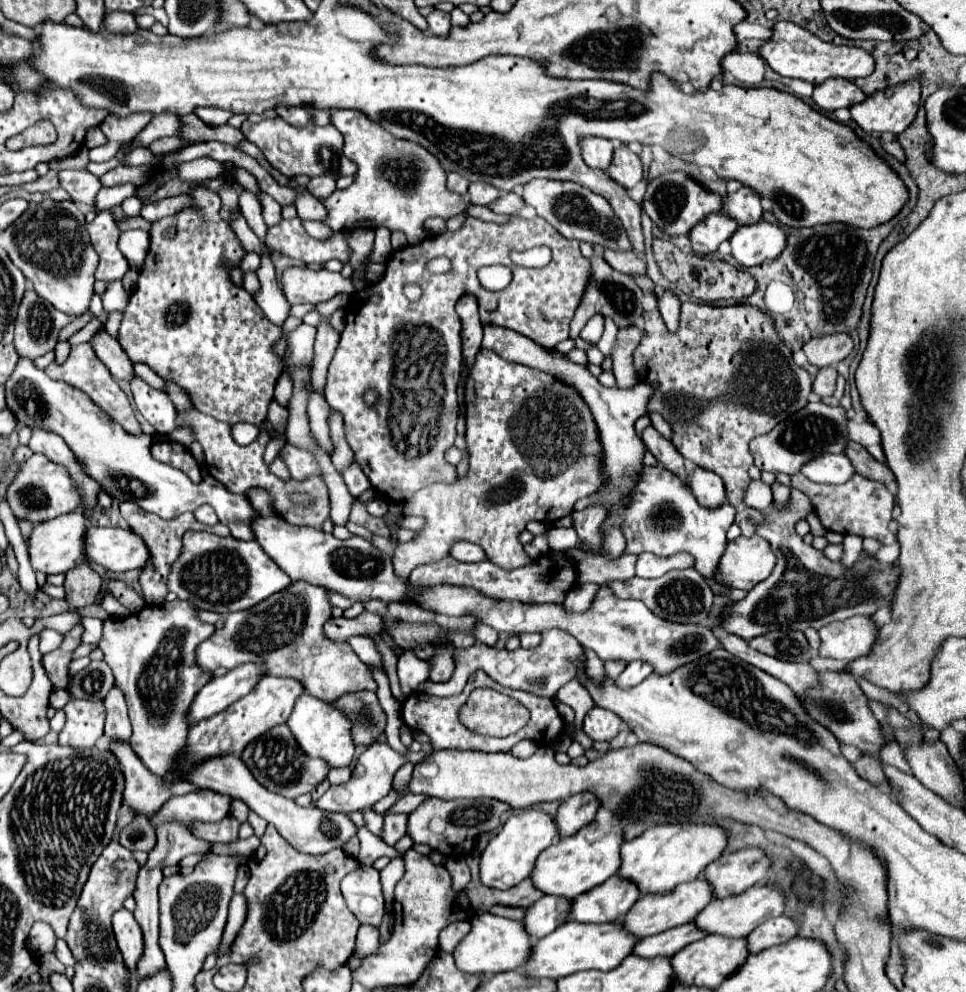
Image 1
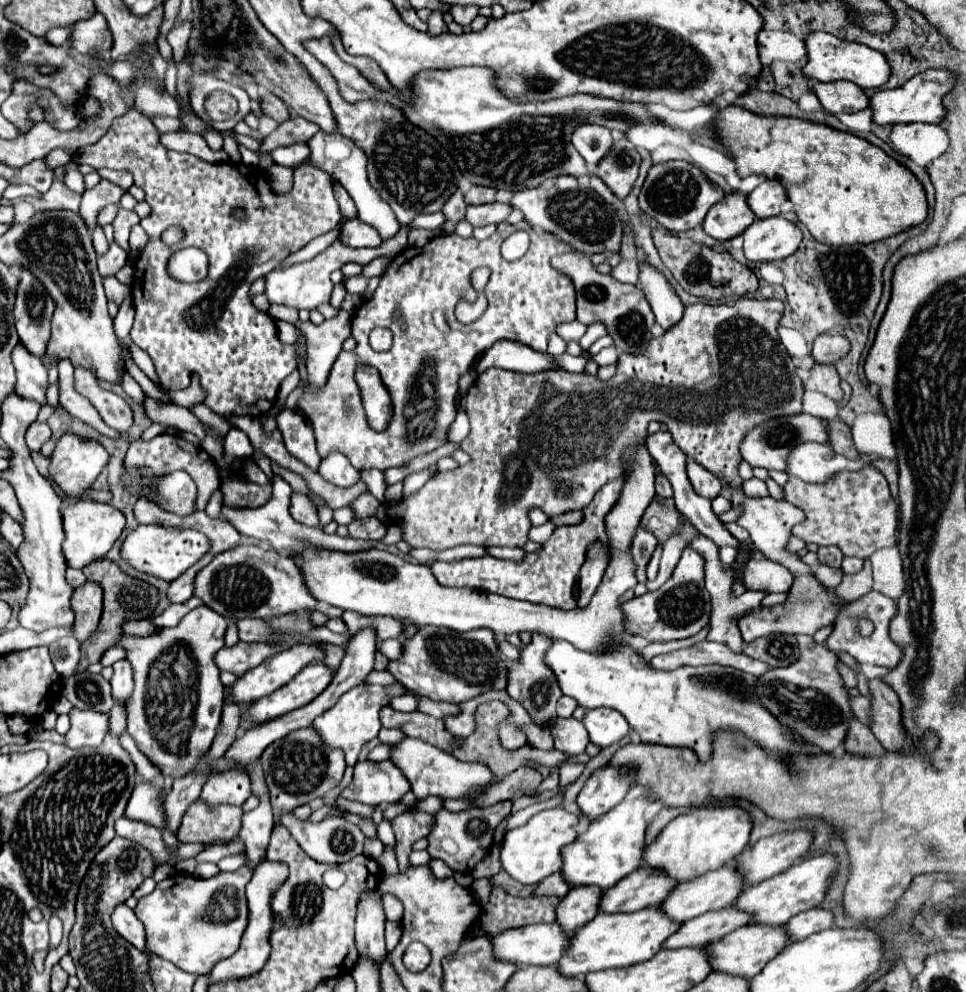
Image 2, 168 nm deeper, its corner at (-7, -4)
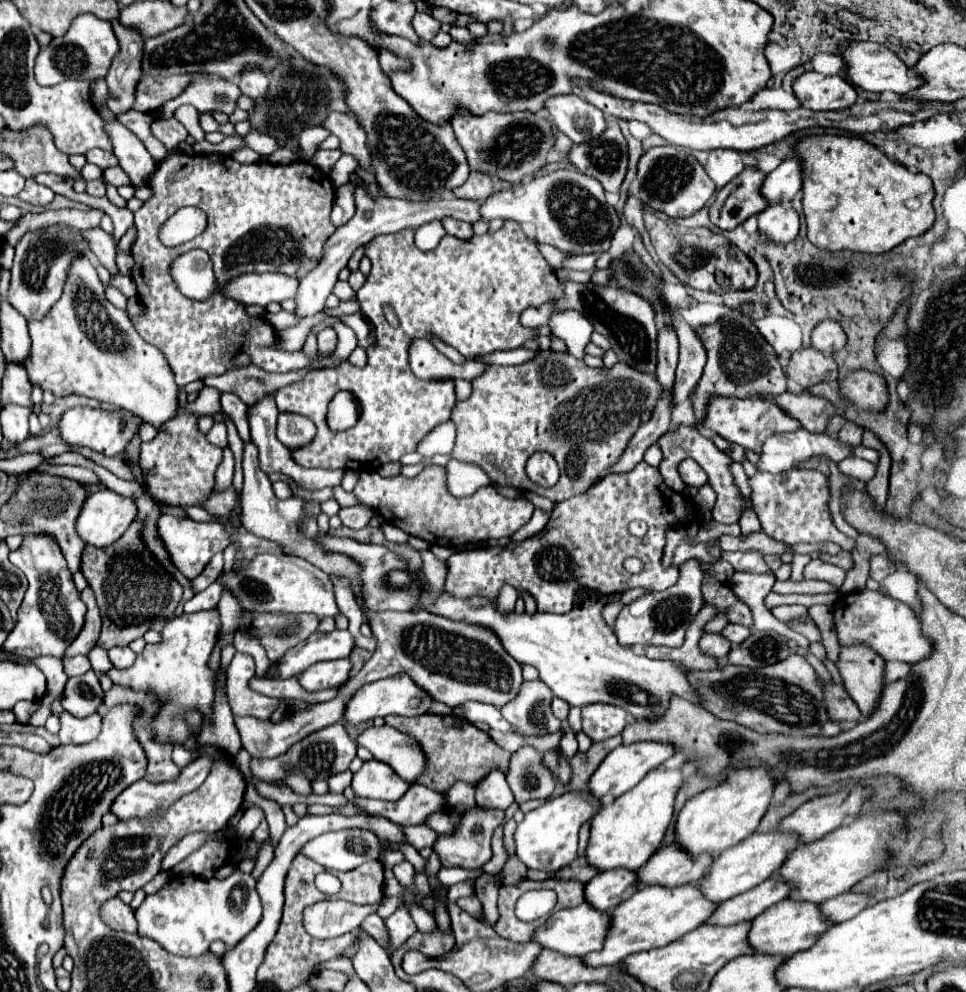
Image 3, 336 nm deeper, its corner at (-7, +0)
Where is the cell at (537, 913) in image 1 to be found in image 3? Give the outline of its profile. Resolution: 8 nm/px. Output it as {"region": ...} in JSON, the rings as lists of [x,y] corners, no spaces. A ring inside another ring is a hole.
{"region":[[[601,871],[585,885],[585,899],[599,911],[611,911],[639,891],[635,871]]]}

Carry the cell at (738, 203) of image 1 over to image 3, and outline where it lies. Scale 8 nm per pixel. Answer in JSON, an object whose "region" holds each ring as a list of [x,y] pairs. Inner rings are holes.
{"region":[[[799,157],[785,159],[775,171],[771,171],[763,183],[763,197],[769,203],[791,201],[803,187],[803,165]]]}

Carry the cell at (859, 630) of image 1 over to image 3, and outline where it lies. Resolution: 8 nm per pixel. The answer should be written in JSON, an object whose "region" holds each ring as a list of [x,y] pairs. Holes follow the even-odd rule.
{"region":[[[869,589],[841,595],[833,605],[833,623],[839,635],[841,645],[865,643],[875,649],[885,661],[905,661],[917,663],[931,655],[933,643],[923,635],[919,615],[905,603],[887,597],[883,593],[875,593]]]}

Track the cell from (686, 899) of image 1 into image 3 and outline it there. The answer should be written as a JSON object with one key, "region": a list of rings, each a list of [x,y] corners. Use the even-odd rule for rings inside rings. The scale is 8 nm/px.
{"region":[[[755,831],[751,837],[745,839],[745,843],[737,843],[735,847],[723,851],[723,855],[713,859],[711,871],[699,881],[701,891],[709,901],[721,903],[727,901],[739,893],[745,893],[753,889],[755,885],[763,883],[767,877],[771,877],[787,859],[787,855],[799,845],[799,837],[791,833],[771,831],[771,833],[759,833]]]}

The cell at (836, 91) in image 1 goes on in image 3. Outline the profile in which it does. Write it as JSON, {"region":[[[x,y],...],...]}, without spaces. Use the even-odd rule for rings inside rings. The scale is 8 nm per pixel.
{"region":[[[803,73],[793,83],[793,93],[799,99],[801,107],[811,111],[837,111],[847,109],[857,101],[855,89],[839,75],[821,75],[821,73]]]}

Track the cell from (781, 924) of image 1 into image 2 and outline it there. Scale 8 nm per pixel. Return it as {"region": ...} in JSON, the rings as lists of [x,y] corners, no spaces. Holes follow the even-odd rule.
{"region":[[[809,909],[809,911],[803,911],[795,917],[791,917],[785,925],[785,931],[787,931],[787,937],[791,941],[801,941],[801,939],[807,939],[809,935],[817,933],[817,931],[823,931],[823,929],[829,929],[833,923],[833,915],[831,911],[825,911],[825,909]]]}

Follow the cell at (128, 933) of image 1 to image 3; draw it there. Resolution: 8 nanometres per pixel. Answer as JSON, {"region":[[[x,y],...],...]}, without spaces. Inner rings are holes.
{"region":[[[119,897],[107,899],[107,903],[103,903],[99,911],[99,917],[103,919],[103,923],[107,923],[115,931],[129,931],[129,933],[137,931],[133,909],[125,905]]]}

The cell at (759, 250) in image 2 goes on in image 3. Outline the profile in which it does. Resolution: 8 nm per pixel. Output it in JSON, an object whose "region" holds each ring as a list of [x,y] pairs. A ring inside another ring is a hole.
{"region":[[[769,205],[757,215],[759,231],[769,235],[775,243],[789,243],[799,233],[799,215],[789,205]]]}

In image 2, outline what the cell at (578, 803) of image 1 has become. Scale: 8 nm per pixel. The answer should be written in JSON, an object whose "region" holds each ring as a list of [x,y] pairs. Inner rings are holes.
{"region":[[[601,767],[581,789],[577,807],[585,817],[597,819],[621,803],[629,789],[631,779],[627,775],[623,777],[611,767]]]}

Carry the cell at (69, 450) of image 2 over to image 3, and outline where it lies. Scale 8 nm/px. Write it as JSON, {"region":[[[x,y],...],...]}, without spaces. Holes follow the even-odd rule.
{"region":[[[73,407],[63,413],[59,421],[59,429],[61,429],[63,439],[69,445],[83,445],[105,455],[117,455],[125,451],[125,447],[131,443],[131,439],[139,431],[141,423],[143,419],[135,415],[133,411],[123,411],[123,409],[105,411],[105,409],[93,409],[93,407]]]}

